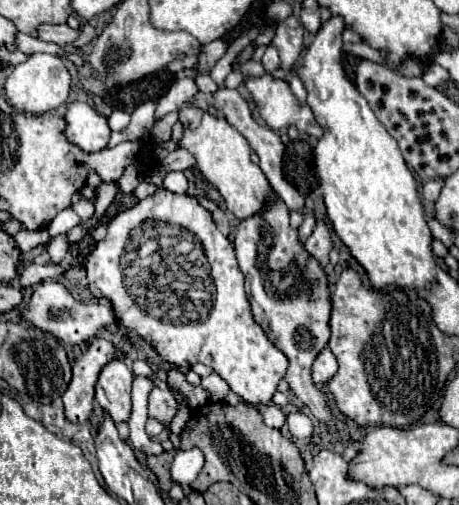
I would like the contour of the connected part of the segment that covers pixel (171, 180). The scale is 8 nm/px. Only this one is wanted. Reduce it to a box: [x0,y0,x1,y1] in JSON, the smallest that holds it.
[162,172,188,194]

